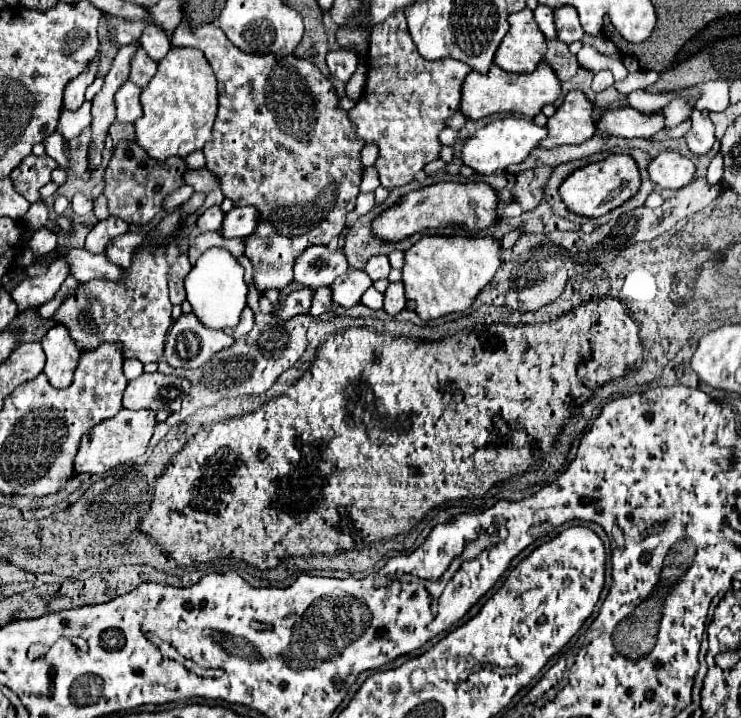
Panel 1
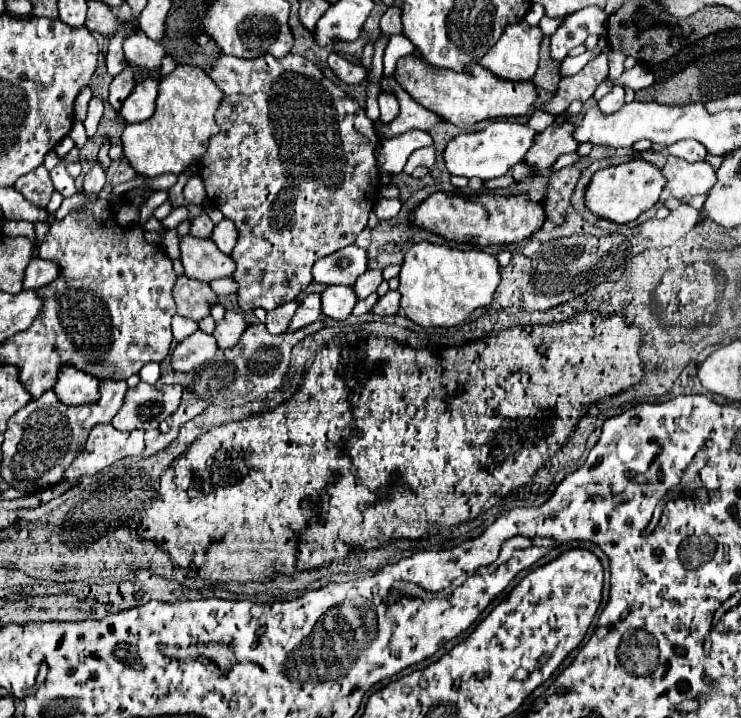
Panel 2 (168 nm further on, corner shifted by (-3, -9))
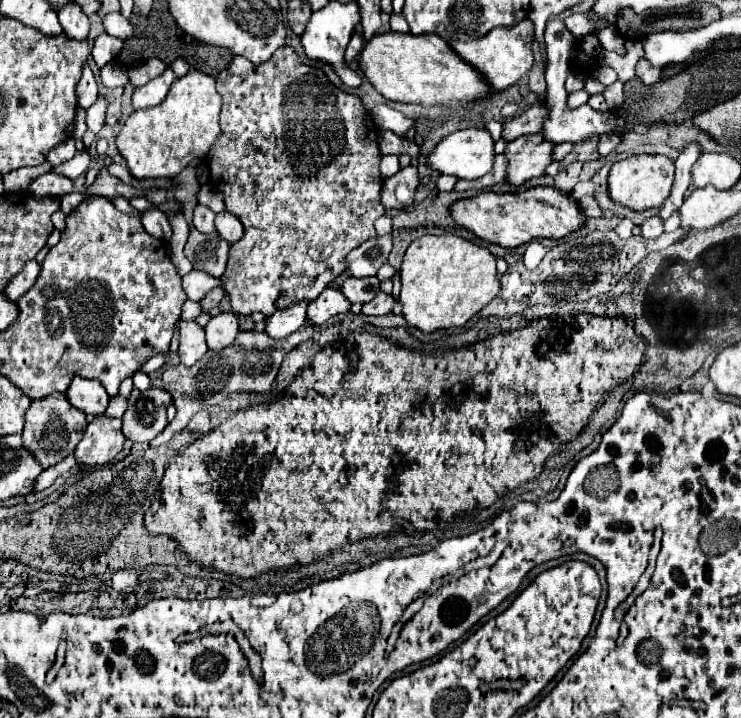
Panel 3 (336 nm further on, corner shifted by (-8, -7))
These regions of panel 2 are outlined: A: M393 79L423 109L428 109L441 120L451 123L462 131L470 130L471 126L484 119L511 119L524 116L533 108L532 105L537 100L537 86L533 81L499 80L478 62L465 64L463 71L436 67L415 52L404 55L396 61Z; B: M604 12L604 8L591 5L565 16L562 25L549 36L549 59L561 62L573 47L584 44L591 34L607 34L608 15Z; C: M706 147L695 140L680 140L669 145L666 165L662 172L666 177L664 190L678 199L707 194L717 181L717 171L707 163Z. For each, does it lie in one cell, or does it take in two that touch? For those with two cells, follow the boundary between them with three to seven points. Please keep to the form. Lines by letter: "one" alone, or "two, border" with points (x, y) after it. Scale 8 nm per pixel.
A: one
B: one
C: two, border (668, 155), (678, 156), (688, 162), (704, 160)

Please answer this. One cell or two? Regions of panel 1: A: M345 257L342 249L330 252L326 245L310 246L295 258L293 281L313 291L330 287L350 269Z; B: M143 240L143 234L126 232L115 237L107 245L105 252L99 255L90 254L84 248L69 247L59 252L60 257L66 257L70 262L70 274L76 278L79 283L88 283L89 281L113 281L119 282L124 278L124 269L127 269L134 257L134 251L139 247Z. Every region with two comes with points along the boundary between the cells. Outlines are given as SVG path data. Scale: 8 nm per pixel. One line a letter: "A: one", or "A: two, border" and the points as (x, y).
A: one
B: two, border (104, 252), (104, 255), (112, 263), (119, 265), (123, 269)

